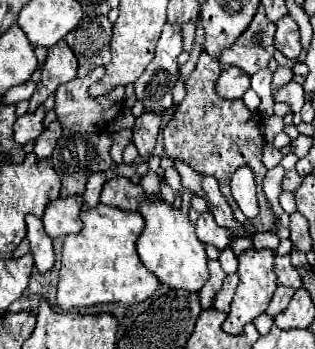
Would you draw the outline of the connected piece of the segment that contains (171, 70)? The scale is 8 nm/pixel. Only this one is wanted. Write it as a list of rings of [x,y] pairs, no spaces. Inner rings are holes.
[[[166,23],[156,45],[156,57],[134,83],[136,97],[146,111],[160,113],[172,107],[172,87],[178,79],[178,55],[182,47],[182,27]]]

